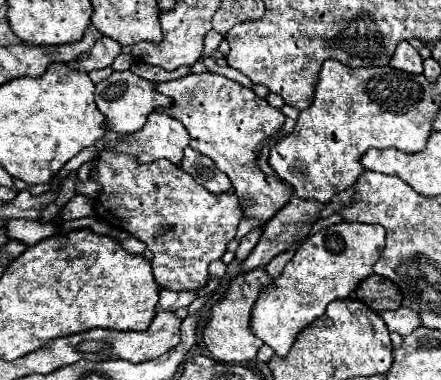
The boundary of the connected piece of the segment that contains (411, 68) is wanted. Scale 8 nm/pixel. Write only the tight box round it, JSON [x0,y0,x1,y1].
[390,41,423,75]

